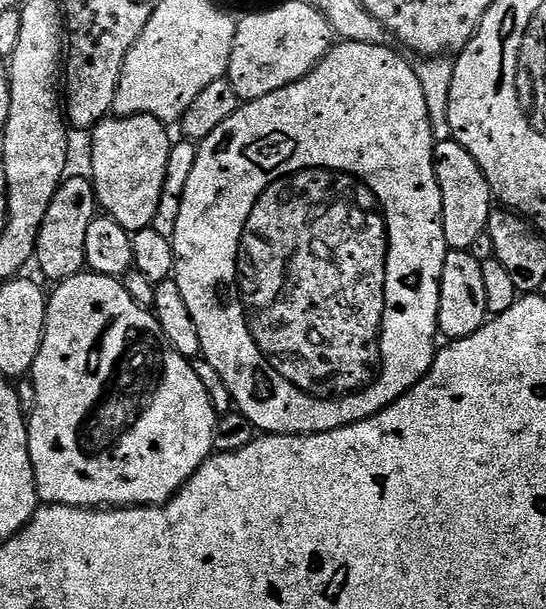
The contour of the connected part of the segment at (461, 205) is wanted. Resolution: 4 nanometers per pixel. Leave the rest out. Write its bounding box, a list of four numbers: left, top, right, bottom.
[432,138,494,251]

